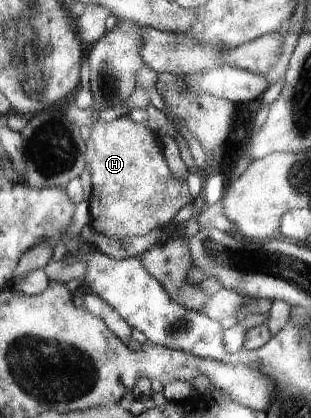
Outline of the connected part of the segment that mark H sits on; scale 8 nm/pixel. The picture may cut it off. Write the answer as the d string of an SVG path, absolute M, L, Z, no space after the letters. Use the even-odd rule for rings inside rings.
M129 115L121 116L112 122L96 122L91 127L91 135L87 139L87 169L91 174L91 195L88 201L90 211L89 225L99 233L116 239L127 239L147 235L156 231L158 227L167 226L169 221L177 215L191 201L191 193L187 189L187 182L177 180L169 171L169 165L163 157L159 141L153 137L145 125L131 120Z

